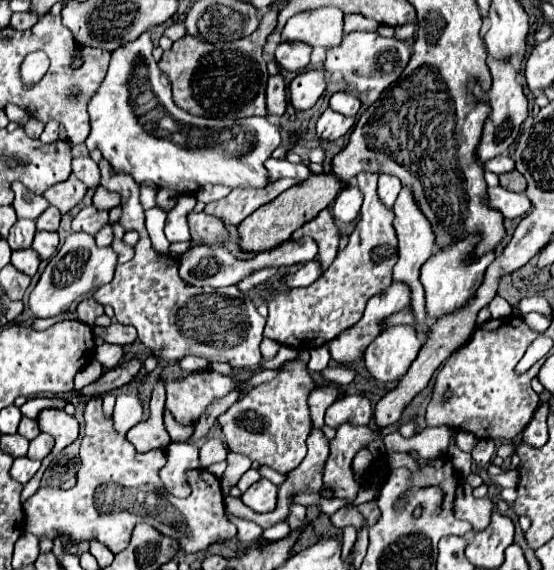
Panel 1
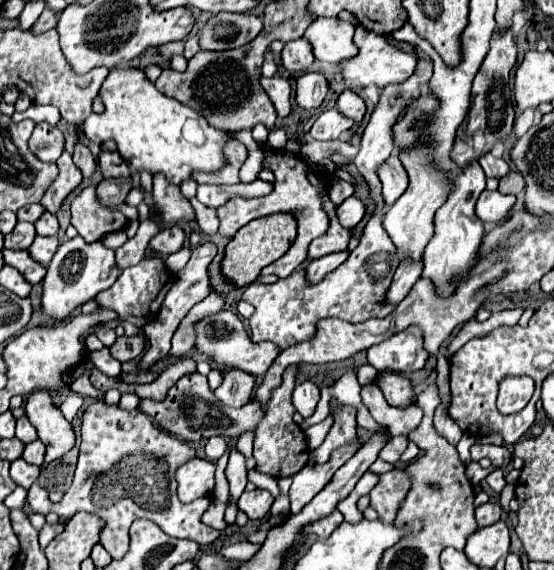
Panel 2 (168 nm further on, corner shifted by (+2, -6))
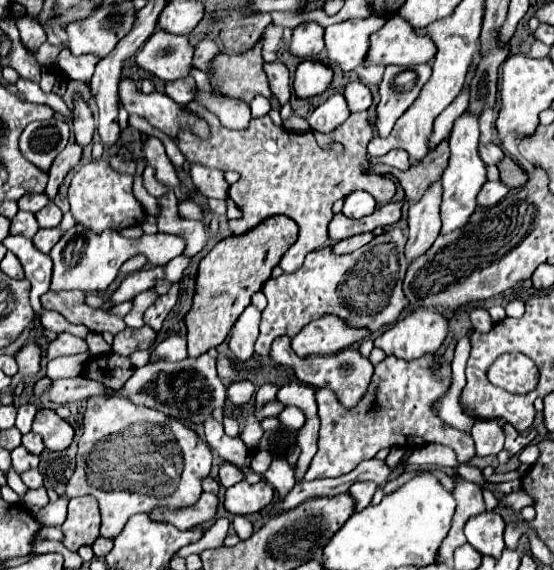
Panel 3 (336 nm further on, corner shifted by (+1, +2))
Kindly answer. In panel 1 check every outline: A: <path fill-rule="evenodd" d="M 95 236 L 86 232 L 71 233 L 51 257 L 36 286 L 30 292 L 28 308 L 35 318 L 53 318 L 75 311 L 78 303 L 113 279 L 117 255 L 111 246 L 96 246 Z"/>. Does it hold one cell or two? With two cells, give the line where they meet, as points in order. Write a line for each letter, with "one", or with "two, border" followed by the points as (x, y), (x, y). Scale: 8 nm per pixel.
A: one

